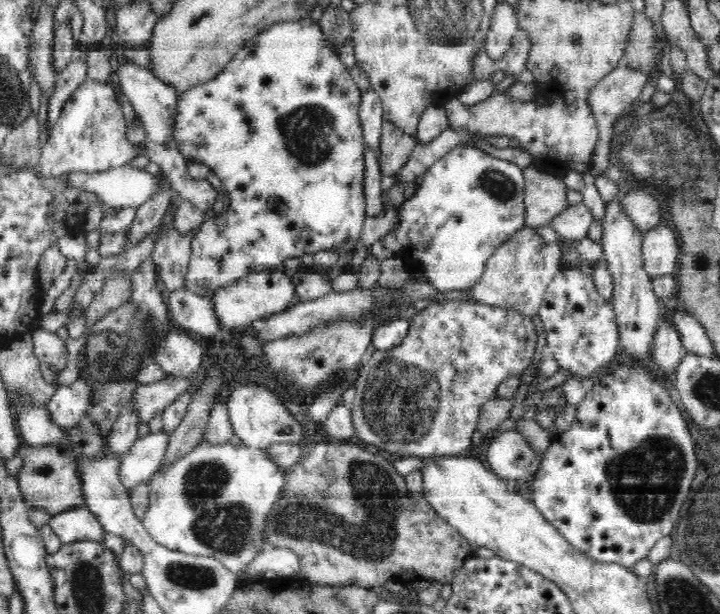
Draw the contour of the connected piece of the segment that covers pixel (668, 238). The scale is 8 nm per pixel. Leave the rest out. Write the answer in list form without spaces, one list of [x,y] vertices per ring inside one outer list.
[[[658,225],[644,232],[642,239],[643,270],[654,280],[679,271],[679,237],[675,231]]]

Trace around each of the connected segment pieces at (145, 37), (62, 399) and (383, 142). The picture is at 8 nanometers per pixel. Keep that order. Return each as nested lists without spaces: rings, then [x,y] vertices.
[[[134,1],[120,7],[110,18],[116,26],[118,42],[123,42],[125,48],[134,50],[146,46],[161,16],[154,13],[147,1]]]
[[[78,378],[69,386],[57,385],[56,392],[50,397],[47,408],[54,423],[62,429],[80,423],[89,412],[92,404],[92,387],[86,379]]]
[[[385,121],[379,147],[382,175],[396,175],[407,164],[417,145],[415,137],[408,136],[393,122]]]

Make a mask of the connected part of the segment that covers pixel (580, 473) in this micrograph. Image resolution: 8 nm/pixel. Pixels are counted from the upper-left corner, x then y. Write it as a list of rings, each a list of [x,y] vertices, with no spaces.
[[[630,359],[622,360],[621,365],[612,372],[599,378],[599,381],[589,390],[584,399],[577,404],[577,418],[572,426],[557,436],[556,441],[550,441],[549,447],[543,452],[540,468],[529,484],[531,500],[536,510],[544,515],[552,526],[572,544],[578,551],[590,555],[594,560],[603,563],[616,563],[632,568],[636,562],[646,558],[651,548],[659,542],[660,538],[671,534],[675,530],[674,524],[679,522],[680,512],[688,496],[692,496],[694,488],[694,474],[696,474],[696,452],[694,442],[690,436],[690,424],[675,394],[662,385],[660,379],[649,372],[644,365]]]

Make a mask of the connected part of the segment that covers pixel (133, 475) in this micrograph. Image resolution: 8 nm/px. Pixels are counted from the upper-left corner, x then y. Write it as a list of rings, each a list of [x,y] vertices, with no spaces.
[[[150,432],[136,439],[134,444],[120,455],[120,482],[128,490],[136,488],[158,472],[167,452],[168,441],[168,432]]]

